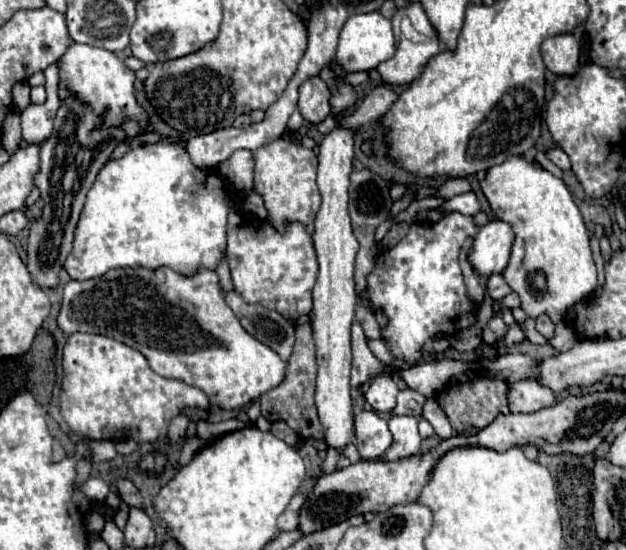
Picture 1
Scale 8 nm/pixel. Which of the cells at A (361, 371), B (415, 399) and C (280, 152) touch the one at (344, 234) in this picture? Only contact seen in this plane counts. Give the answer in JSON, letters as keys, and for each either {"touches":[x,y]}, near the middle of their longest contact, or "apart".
{"A":{"touches":[351,357]},"B":"apart","C":{"touches":[319,193]}}

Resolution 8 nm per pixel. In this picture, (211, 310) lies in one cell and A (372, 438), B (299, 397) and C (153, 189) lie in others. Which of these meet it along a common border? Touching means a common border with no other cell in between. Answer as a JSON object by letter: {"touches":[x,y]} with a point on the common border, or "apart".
{"A":"apart","B":{"touches":[276,385]},"C":{"touches":[143,267]}}

